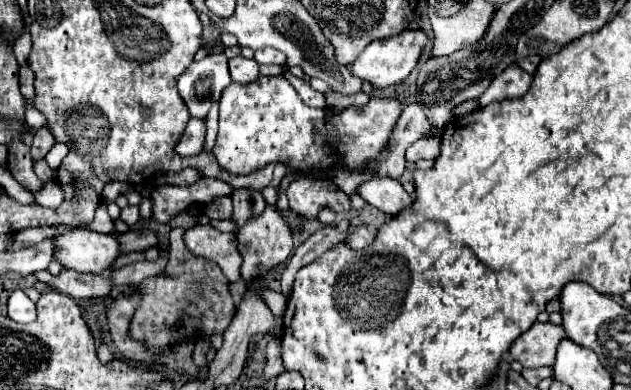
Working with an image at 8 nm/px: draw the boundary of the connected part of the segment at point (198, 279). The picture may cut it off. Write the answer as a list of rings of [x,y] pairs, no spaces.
[[[174,228],[170,232],[170,262],[162,274],[154,276],[154,278],[146,278],[140,284],[140,292],[142,292],[142,302],[140,302],[140,306],[132,318],[130,332],[134,338],[144,340],[150,346],[150,350],[154,350],[154,352],[160,352],[162,348],[172,348],[182,338],[192,338],[192,336],[196,338],[198,332],[200,332],[200,336],[222,334],[228,328],[228,324],[232,322],[234,312],[236,312],[234,300],[232,300],[230,290],[228,290],[228,280],[222,274],[220,266],[206,260],[206,258],[194,256],[186,248],[184,228]]]

